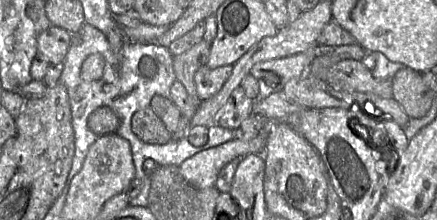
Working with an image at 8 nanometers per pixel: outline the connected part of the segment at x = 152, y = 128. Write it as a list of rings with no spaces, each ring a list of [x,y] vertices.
[[[151,106],[134,113],[131,127],[134,134],[147,144],[164,145],[172,140],[172,133],[154,113]]]

